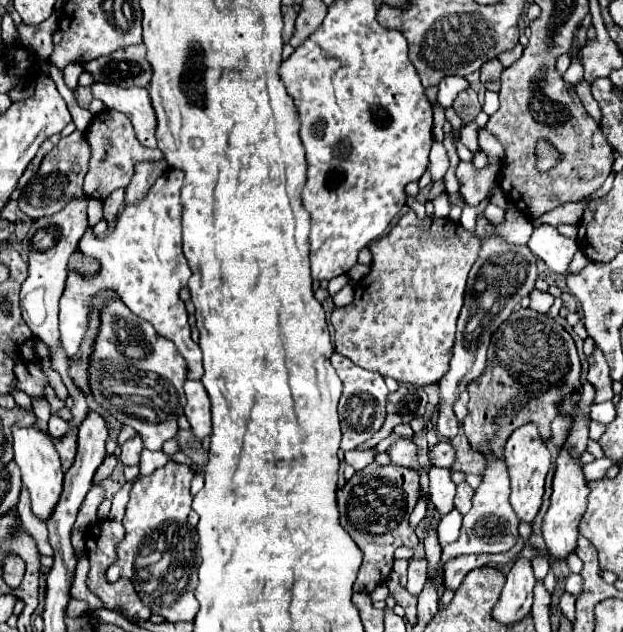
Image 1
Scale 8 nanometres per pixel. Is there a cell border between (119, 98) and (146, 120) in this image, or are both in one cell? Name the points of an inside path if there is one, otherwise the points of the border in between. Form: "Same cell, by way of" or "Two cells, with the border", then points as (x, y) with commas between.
Same cell, by way of (133, 109)

